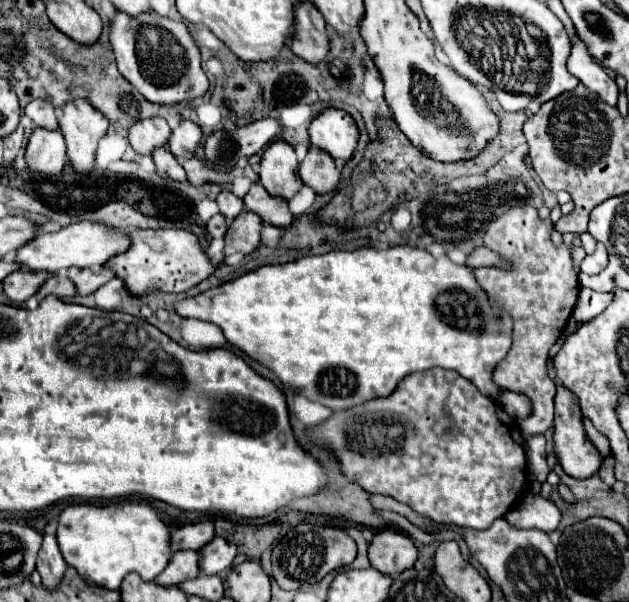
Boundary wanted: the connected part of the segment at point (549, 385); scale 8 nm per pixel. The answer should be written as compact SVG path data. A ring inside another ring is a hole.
M511 207L489 223L483 237L483 245L505 259L509 267L491 265L473 269L477 283L489 295L489 303L497 315L505 311L513 319L513 343L505 359L493 371L493 383L499 389L523 393L531 399L533 413L521 423L525 437L545 433L553 425L555 383L547 375L547 351L561 337L579 293L579 271L573 265L571 247L565 243L555 247L549 239L551 227L553 223L541 219L535 207Z

